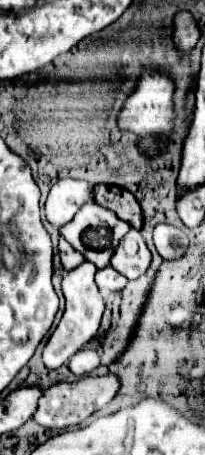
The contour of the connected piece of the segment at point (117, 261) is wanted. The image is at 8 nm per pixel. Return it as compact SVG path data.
M132 228L118 244L118 248L110 260L110 266L116 268L128 280L136 280L148 270L150 262L152 262L152 254L150 254L142 234Z

